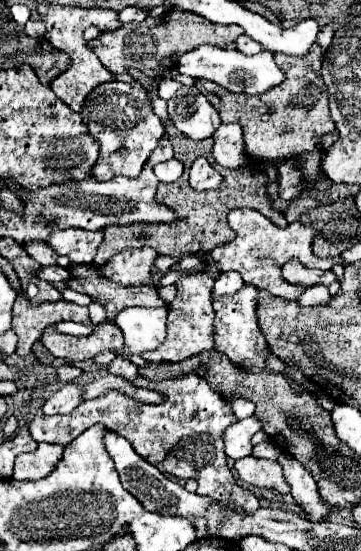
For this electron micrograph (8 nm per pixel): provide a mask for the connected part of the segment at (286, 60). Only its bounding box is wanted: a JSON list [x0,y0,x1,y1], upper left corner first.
[195,43,335,161]

